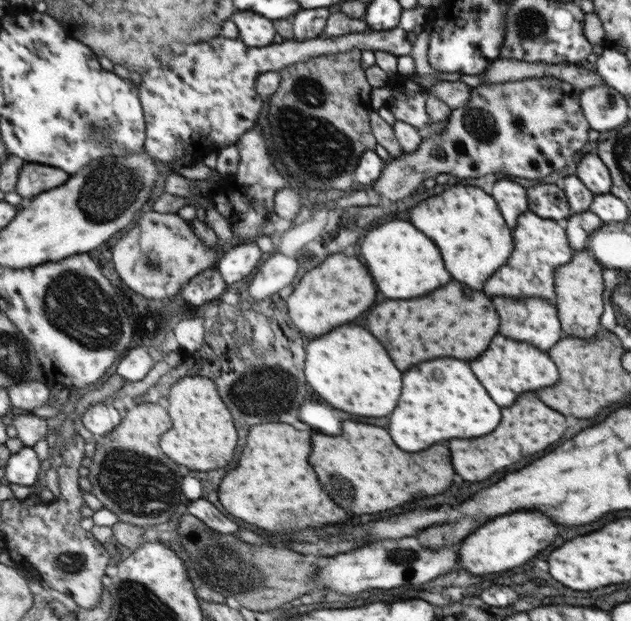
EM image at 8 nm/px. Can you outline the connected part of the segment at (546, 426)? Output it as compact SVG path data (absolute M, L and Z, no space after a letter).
M526 392L510 408L502 408L502 422L494 432L490 432L490 436L472 440L450 440L454 470L468 482L486 480L494 472L516 464L516 460L522 460L528 454L548 450L554 442L562 438L566 428L566 418L560 412L548 408L534 392Z

